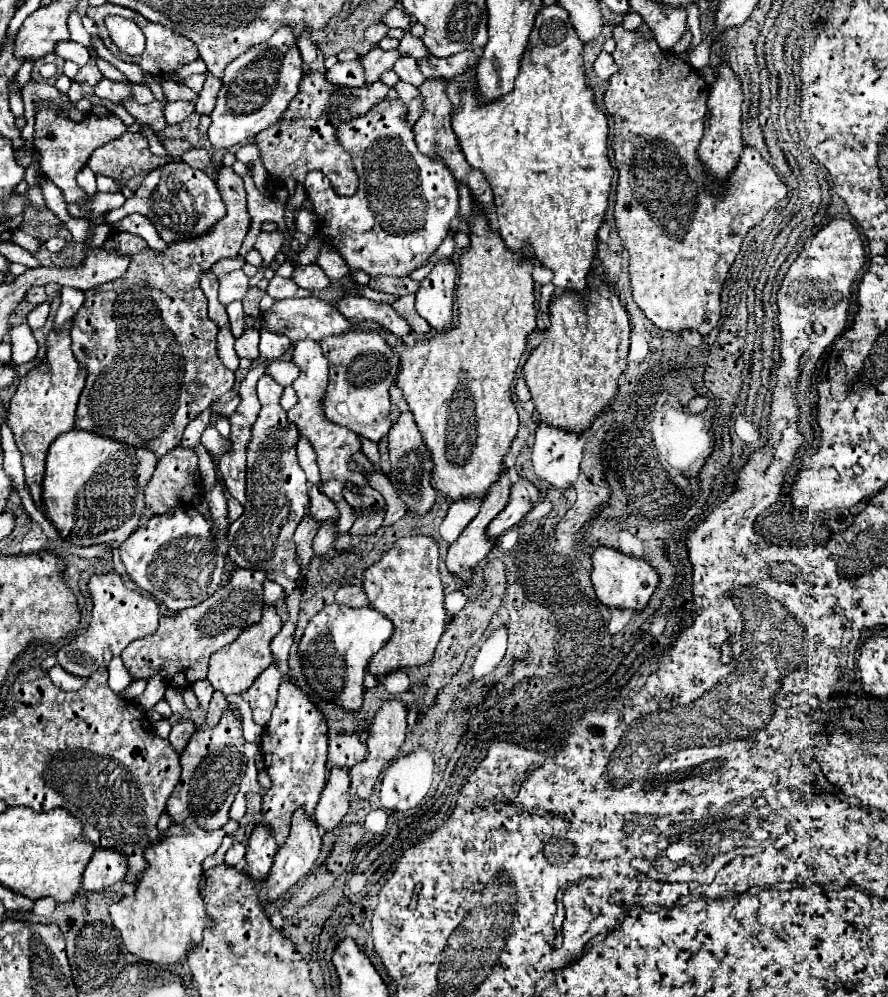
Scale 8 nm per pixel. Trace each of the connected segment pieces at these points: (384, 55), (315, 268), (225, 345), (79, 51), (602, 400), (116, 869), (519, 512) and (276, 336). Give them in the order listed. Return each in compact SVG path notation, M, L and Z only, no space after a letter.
M374 48L370 50L364 58L362 58L362 66L366 70L366 84L372 84L376 80L380 80L380 76L390 70L394 66L394 62L400 58L400 52L398 50L380 50L380 48Z
M308 264L308 266L298 266L292 274L292 280L306 288L306 290L322 290L330 284L328 276L324 274L324 270L318 264Z
M222 328L218 334L218 356L228 370L238 370L238 356L234 352L234 336L230 334L230 328Z
M72 40L58 42L58 44L56 44L56 48L54 48L54 54L56 54L58 58L72 60L72 62L76 62L78 66L84 66L84 64L88 62L88 58L90 58L88 50L86 50L82 44L78 44L78 42L72 42Z
M588 274L586 292L562 292L550 300L550 326L544 330L544 340L538 344L526 364L524 364L524 380L532 392L532 400L536 404L536 414L546 420L550 426L582 432L590 428L594 418L602 412L608 400L618 390L618 378L626 368L626 356L630 348L630 324L628 312L614 292L614 286L606 280L604 274L596 276Z
M96 848L92 860L84 870L82 888L86 890L108 888L124 880L126 872L128 866L124 864L124 856L120 856L120 852L112 852L112 848Z
M520 478L516 484L512 484L510 500L508 500L506 508L490 522L488 536L496 540L498 536L502 536L502 532L506 532L514 524L518 524L532 510L532 506L538 502L538 498L540 498L540 490L528 478Z
M268 328L260 330L260 356L268 358L268 360L276 360L280 358L284 352L290 350L292 340L288 340L288 336L280 336L280 332L268 332Z

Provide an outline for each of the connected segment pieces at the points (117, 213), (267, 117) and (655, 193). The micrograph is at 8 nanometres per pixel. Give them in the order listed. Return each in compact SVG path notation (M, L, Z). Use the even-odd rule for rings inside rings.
M172 164L170 168L172 170L156 168L154 172L150 172L142 180L138 190L132 194L132 198L128 198L124 202L124 206L104 214L104 222L112 226L118 220L126 218L128 214L138 212L152 220L152 224L156 226L156 230L164 242L176 242L176 240L202 236L210 226L214 226L226 214L226 206L220 198L216 182L212 178L208 178L206 172L194 170L186 164ZM182 188L186 194L182 194Z
M278 28L270 40L250 48L226 66L224 84L218 92L216 108L212 110L212 124L208 140L214 150L228 150L240 142L250 140L264 128L280 124L288 104L298 92L302 78L302 54L296 46L292 28Z
M616 26L614 40L616 50L612 56L620 72L608 80L604 106L614 122L612 150L618 168L614 212L620 238L630 254L628 272L632 298L646 318L658 328L672 332L694 328L700 334L708 334L718 326L722 284L740 252L744 236L778 200L786 196L786 186L776 176L772 166L760 156L760 152L744 144L740 162L730 174L730 182L722 186L720 194L712 194L706 188L708 172L696 152L707 113L709 86L698 70L688 66L674 52L660 52L656 42L636 36L622 26Z

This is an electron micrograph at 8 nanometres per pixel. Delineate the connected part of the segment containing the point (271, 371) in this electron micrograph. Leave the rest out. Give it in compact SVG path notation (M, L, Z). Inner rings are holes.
M276 360L266 368L266 374L272 376L276 382L280 382L282 386L290 386L294 382L294 378L298 377L300 370L288 360Z

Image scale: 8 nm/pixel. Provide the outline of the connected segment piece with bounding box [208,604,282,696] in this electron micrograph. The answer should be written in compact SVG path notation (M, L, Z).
M264 604L264 612L262 612L262 620L260 622L248 626L234 642L230 642L228 646L224 646L222 650L218 650L216 654L210 656L208 680L214 686L214 690L224 692L224 696L242 694L244 690L248 690L252 686L252 682L258 678L258 674L264 668L268 668L268 664L272 664L270 642L280 632L280 628L282 628L282 620L280 620L276 608Z

